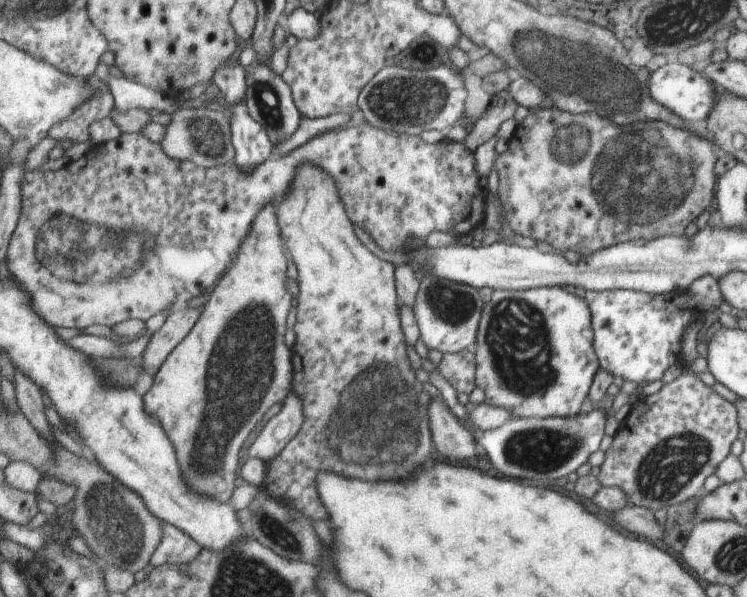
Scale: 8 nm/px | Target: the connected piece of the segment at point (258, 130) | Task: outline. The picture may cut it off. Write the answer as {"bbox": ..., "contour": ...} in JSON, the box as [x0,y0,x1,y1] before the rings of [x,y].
{"bbox":[230,100,275,171],"contour":[[[247,100],[230,107],[232,127],[232,144],[236,148],[234,162],[243,171],[253,171],[257,165],[263,165],[271,156],[275,155],[275,147],[265,128],[251,115]]]}

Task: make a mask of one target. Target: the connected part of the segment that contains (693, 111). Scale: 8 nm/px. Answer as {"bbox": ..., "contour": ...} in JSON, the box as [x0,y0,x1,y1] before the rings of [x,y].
{"bbox":[648,62,714,124],"contour":[[[673,62],[648,74],[648,96],[652,102],[668,109],[670,114],[687,124],[695,120],[707,120],[709,110],[712,109],[714,90],[698,67],[687,67],[685,64]]]}

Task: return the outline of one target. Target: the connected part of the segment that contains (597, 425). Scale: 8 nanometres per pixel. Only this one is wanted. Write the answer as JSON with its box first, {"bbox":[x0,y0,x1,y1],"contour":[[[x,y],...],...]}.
{"bbox":[469,409,603,482],"contour":[[[599,409],[575,417],[545,419],[510,418],[502,426],[489,431],[469,429],[480,452],[483,452],[493,464],[493,468],[507,476],[547,482],[559,480],[569,472],[575,474],[575,468],[581,466],[591,452],[597,451],[599,440],[603,438],[603,412]]]}

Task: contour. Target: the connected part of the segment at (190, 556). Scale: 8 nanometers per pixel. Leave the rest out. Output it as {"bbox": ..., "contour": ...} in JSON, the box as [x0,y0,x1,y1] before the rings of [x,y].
{"bbox":[152,522,204,567],"contour":[[[162,522],[164,538],[156,554],[152,557],[153,567],[162,565],[189,565],[204,552],[201,544],[183,530],[170,523]]]}

